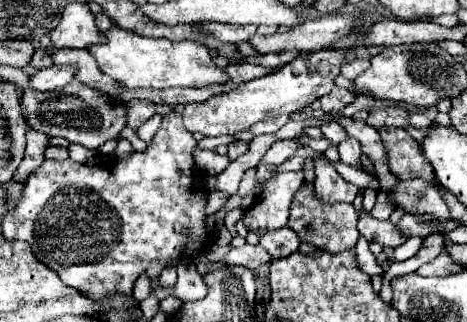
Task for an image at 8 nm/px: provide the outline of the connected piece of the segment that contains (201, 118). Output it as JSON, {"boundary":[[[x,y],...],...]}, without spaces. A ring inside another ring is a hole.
{"boundary":[[[325,48],[319,52],[303,54],[289,62],[287,66],[277,68],[275,72],[255,78],[247,84],[237,86],[231,92],[211,96],[199,104],[187,104],[183,110],[183,122],[189,132],[201,132],[203,136],[221,136],[233,134],[239,130],[251,128],[255,122],[267,116],[281,116],[291,112],[301,112],[311,106],[321,96],[329,94],[335,88],[335,78],[341,72],[341,66],[347,64],[347,54],[343,48]]]}

